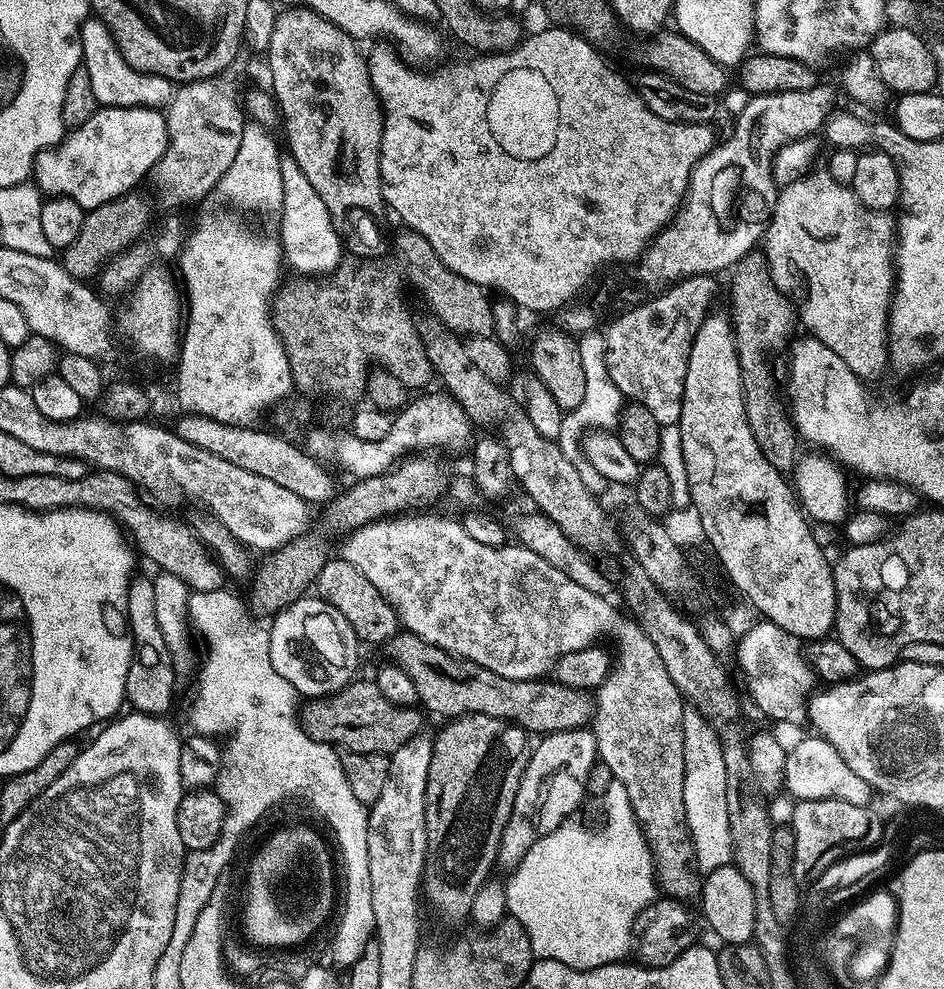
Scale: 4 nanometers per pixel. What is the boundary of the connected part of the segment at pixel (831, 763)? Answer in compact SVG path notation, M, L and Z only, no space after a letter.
M821 736L814 738L804 738L795 747L789 749L787 758L787 770L785 772L785 787L787 791L791 791L797 801L801 800L842 800L850 802L852 805L862 805L869 807L873 802L874 790L869 786L869 783L858 777L858 774L851 770L838 750L832 743Z

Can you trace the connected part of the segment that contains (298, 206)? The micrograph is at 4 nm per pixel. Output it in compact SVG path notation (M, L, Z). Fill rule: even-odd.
M292 153L281 155L279 170L282 173L283 202L280 207L282 218L278 239L283 257L287 265L289 262L300 271L297 273L308 276L329 275L341 265L340 258L344 255L344 244L336 230L335 217L330 214Z

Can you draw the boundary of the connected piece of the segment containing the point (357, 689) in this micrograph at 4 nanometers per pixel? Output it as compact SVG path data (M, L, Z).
M357 678L337 692L328 696L309 699L298 715L298 723L304 733L323 744L349 748L355 752L383 752L391 754L410 738L421 733L419 707L403 708L394 706L382 698L382 690L371 679Z

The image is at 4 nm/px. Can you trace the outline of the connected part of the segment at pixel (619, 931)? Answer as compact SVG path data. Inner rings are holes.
M613 782L608 789L610 796L602 797L602 816L612 816L610 824L602 824L600 832L591 832L579 824L579 819L564 820L558 830L530 846L526 858L522 858L503 885L507 915L522 922L536 960L562 962L578 970L623 961L627 957L624 955L627 952L629 955L634 948L634 925L638 914L657 899L658 881L654 875L652 852L630 806L630 798L626 798L626 788Z

